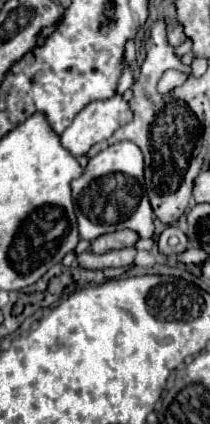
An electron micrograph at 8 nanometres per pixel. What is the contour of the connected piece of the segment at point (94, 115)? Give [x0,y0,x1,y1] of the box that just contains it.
[60,95,132,157]

